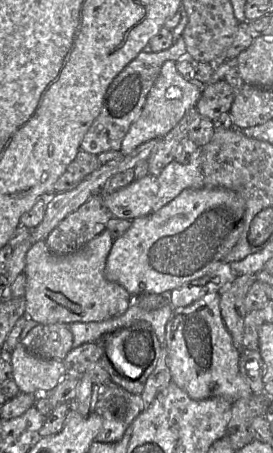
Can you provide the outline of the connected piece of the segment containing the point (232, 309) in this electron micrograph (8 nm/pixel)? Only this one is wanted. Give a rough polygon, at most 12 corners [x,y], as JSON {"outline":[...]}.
{"outline":[[238,275],[219,291],[221,315],[239,352],[245,297],[255,275]]}

